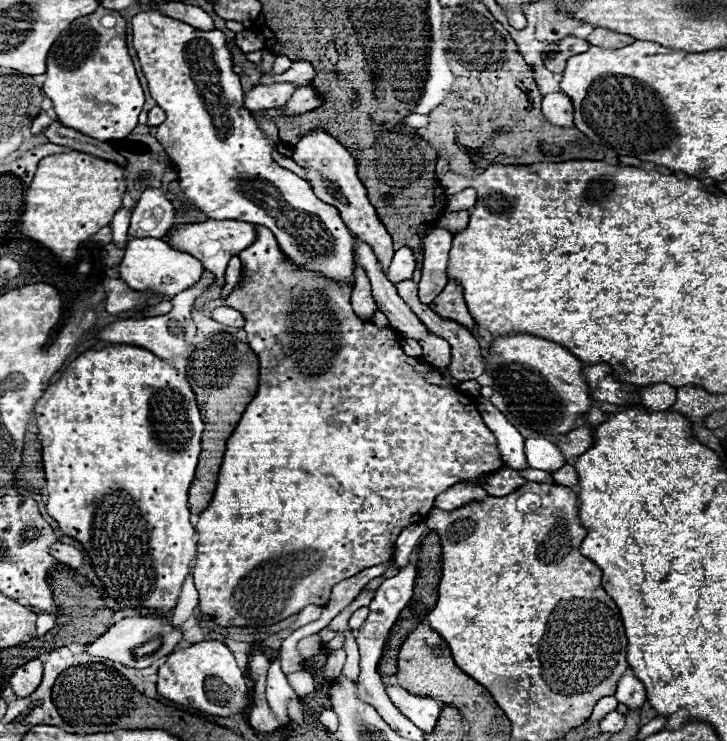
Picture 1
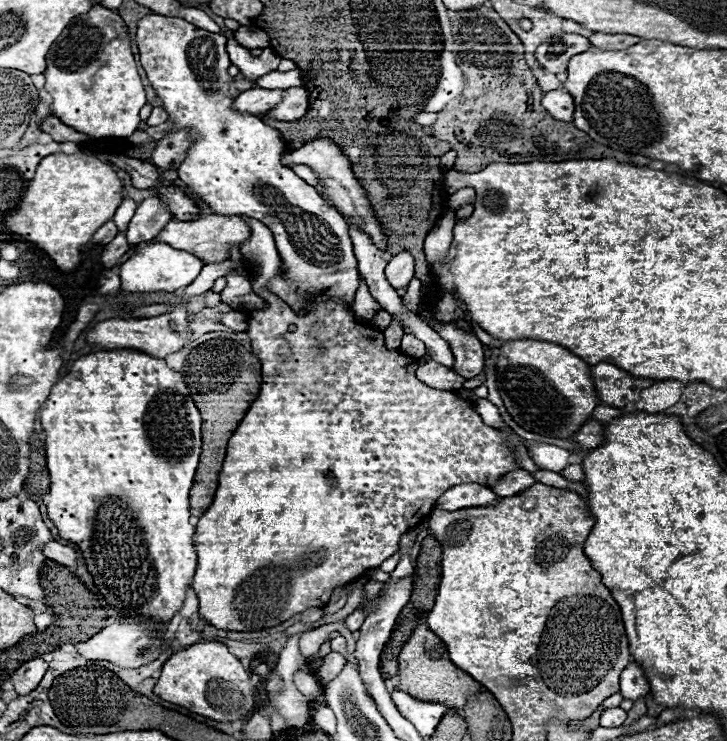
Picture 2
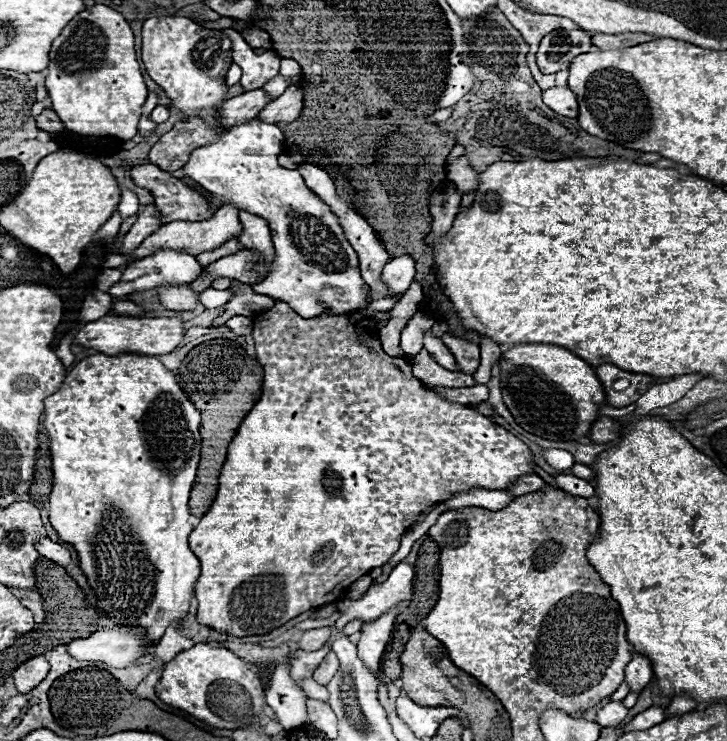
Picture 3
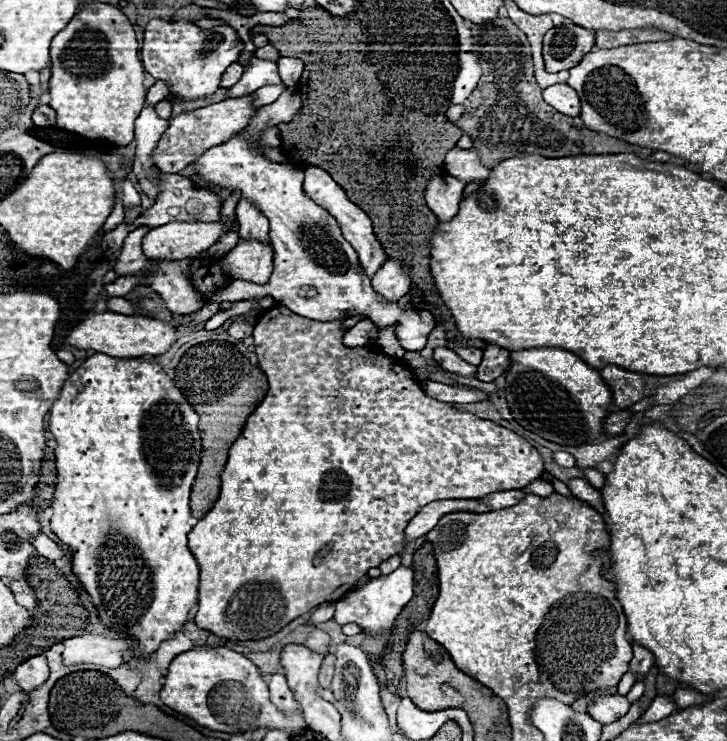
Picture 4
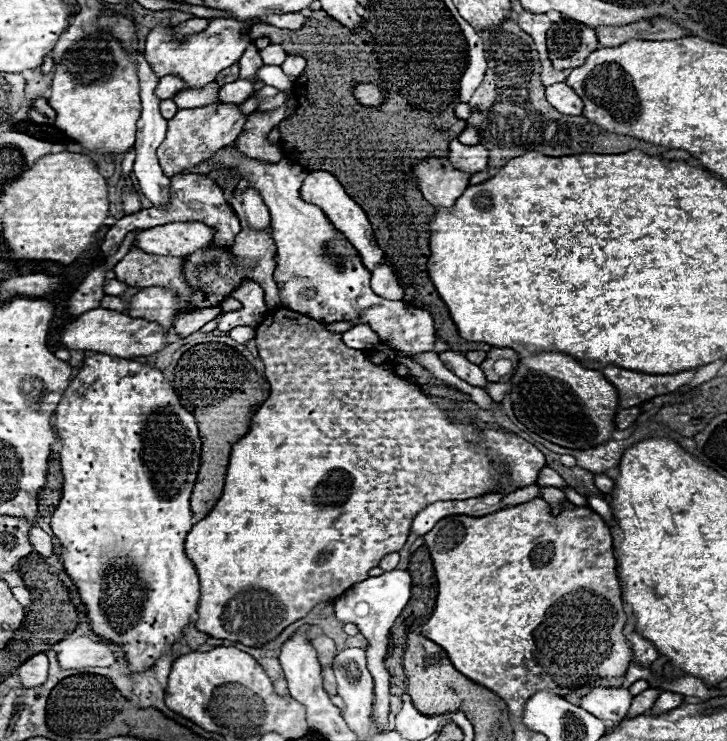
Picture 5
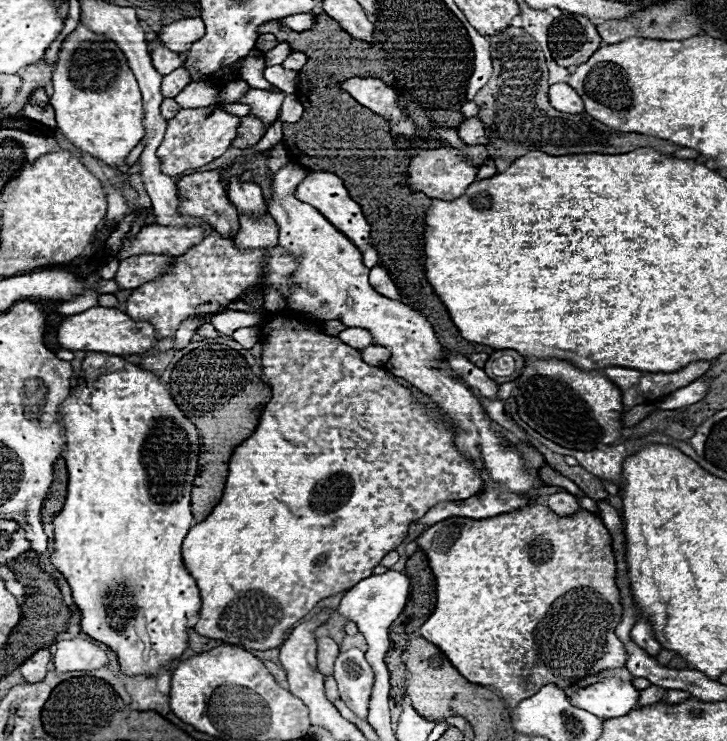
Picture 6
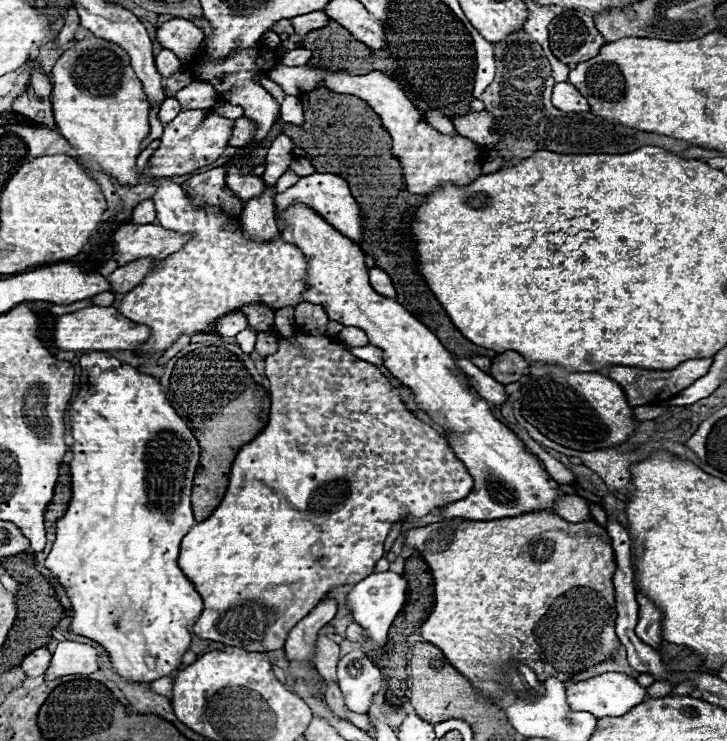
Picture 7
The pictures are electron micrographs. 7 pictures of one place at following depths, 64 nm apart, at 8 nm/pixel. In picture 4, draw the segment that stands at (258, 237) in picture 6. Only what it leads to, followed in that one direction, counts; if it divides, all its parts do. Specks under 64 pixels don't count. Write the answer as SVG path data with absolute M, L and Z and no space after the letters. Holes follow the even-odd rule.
M240 238L238 246L234 246L234 250L222 258L222 268L232 274L234 280L264 284L270 280L270 274L274 270L272 258L274 252L270 244Z

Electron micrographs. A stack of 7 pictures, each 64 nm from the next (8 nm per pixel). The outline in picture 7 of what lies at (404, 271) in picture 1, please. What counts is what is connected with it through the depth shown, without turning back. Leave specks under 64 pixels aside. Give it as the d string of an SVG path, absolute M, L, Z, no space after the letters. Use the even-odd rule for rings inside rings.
M370 268L370 284L378 294L382 294L386 298L396 296L396 290L394 290L394 284L392 284L390 276L380 268Z

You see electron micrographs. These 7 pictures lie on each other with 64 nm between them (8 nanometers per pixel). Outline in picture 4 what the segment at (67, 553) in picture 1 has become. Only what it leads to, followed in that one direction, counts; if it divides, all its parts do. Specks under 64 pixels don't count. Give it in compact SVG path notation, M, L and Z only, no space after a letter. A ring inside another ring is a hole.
M36 534L34 538L32 538L32 544L36 546L36 550L38 550L38 554L42 554L44 558L50 558L50 560L58 560L58 558L62 558L64 556L64 552L62 552L62 548L56 544L56 542L52 542L46 534Z

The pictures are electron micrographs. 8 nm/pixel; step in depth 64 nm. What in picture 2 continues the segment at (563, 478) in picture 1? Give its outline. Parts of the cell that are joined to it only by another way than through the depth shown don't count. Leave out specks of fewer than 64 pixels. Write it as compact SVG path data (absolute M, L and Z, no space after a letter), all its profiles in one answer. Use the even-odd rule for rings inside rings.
M569 465L568 468L565 468L562 472L560 472L564 478L568 478L568 480L572 480L574 482L579 482L584 480L584 471L581 465Z

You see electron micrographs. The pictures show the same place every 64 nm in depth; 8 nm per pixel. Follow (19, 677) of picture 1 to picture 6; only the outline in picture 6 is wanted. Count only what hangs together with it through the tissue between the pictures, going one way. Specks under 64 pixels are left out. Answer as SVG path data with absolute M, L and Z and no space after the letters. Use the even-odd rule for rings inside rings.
M38 650L36 654L32 654L22 666L20 666L20 672L24 674L26 682L28 684L34 684L34 682L42 682L46 672L48 672L48 664L52 660L52 654L48 650Z

